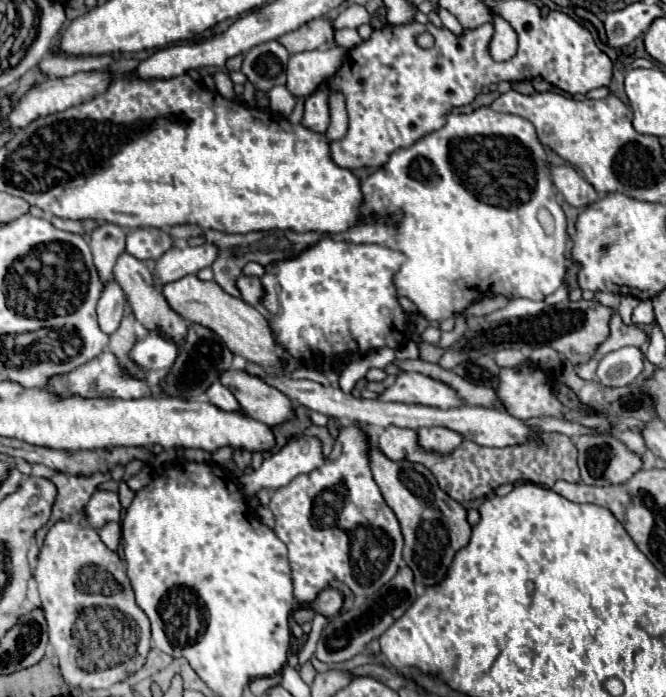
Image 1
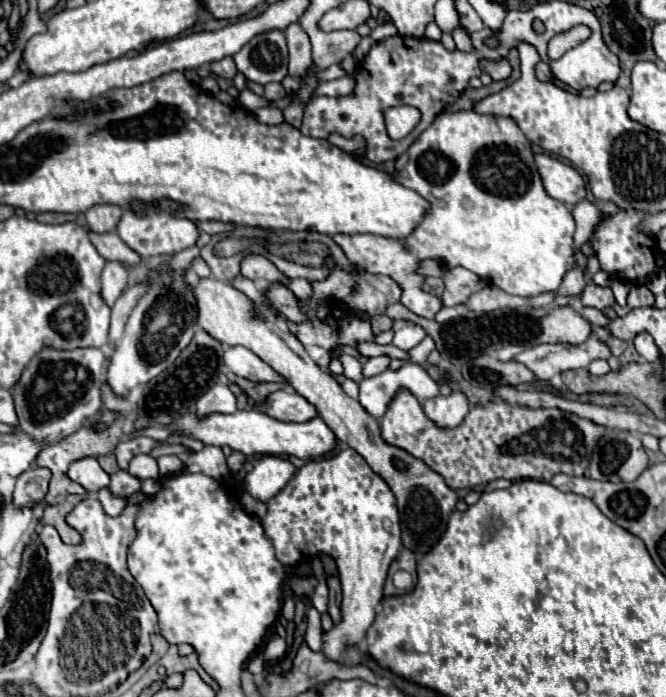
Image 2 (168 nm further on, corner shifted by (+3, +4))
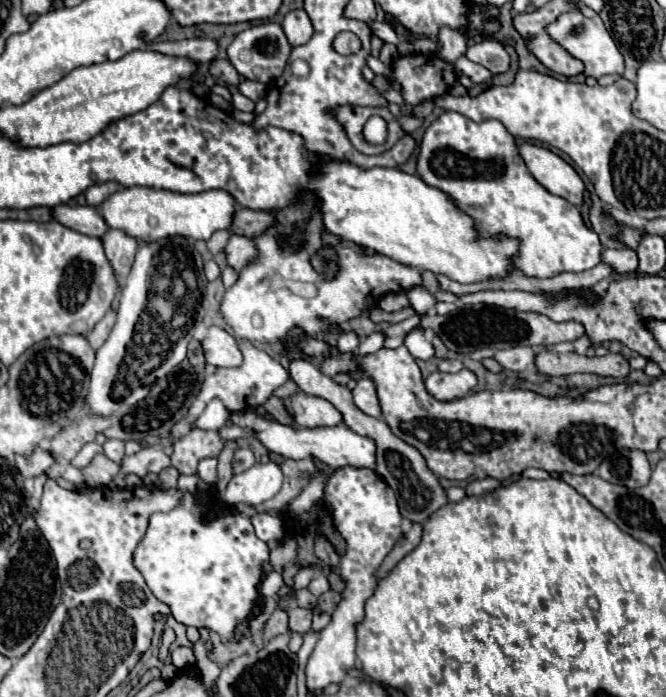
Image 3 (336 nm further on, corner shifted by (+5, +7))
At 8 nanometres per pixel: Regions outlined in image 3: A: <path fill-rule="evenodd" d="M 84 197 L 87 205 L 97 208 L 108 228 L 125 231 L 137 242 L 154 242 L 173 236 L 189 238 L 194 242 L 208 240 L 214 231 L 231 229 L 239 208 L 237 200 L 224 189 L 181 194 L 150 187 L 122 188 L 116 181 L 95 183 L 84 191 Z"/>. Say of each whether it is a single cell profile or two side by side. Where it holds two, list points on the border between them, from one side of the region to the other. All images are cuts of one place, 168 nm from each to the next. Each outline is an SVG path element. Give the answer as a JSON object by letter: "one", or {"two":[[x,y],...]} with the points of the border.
{"A":{"two":[[121,188],[109,194],[96,207]]}}

